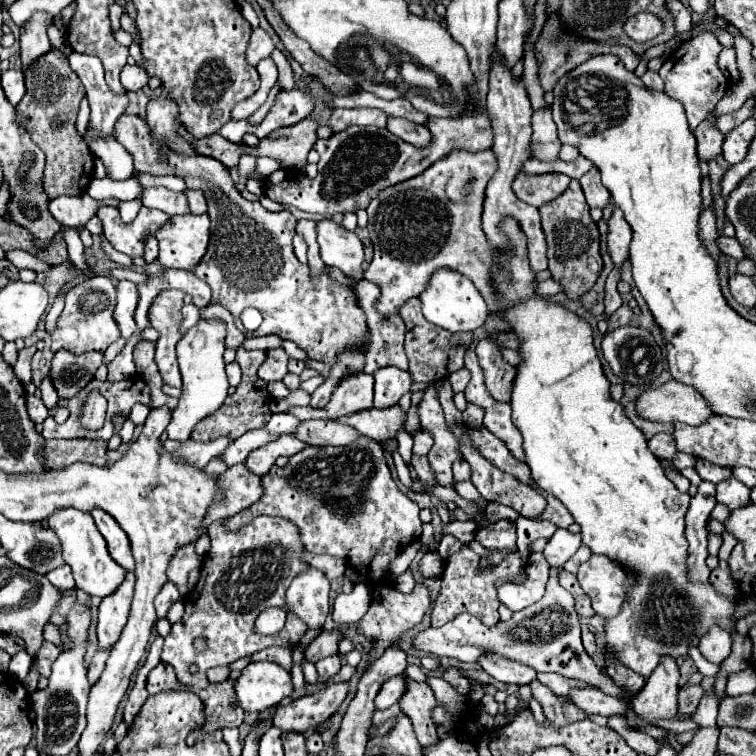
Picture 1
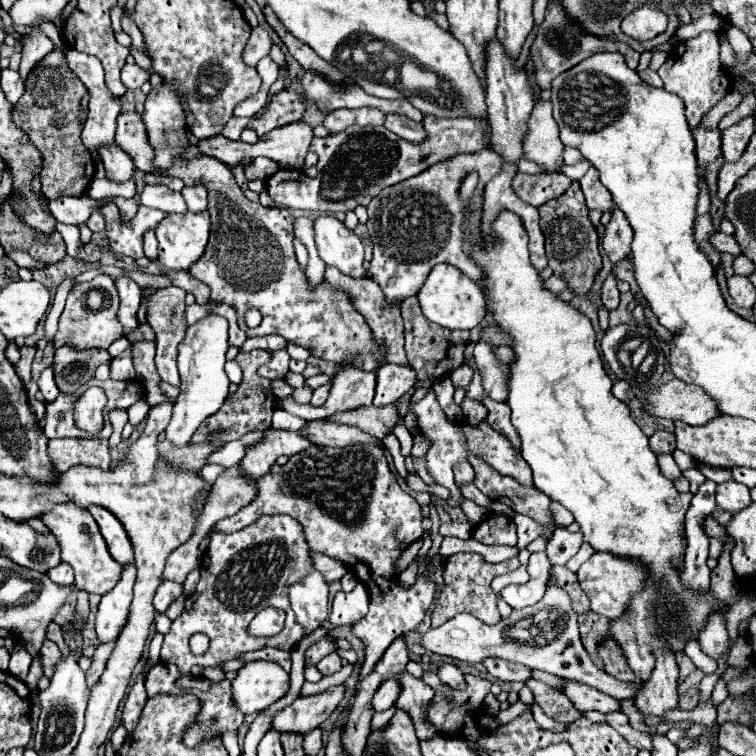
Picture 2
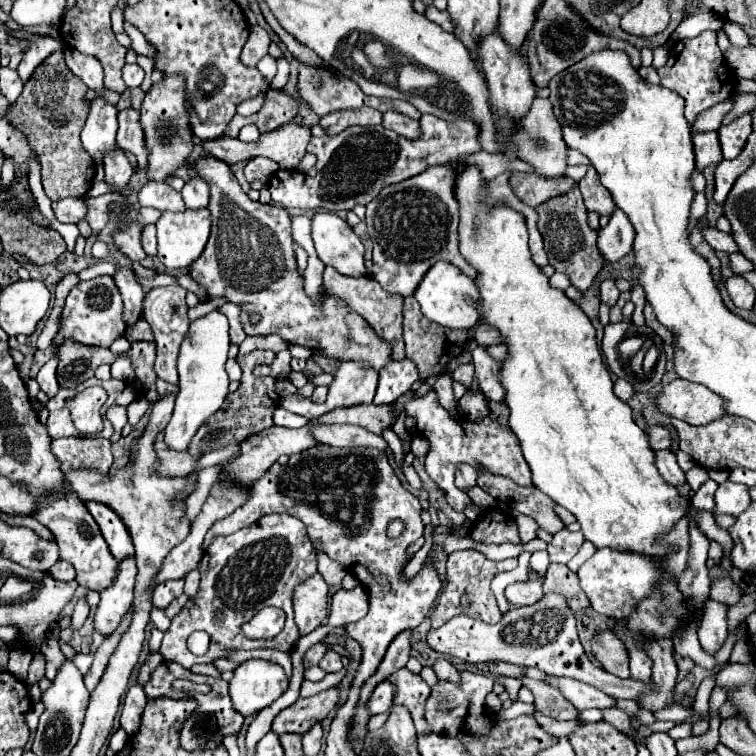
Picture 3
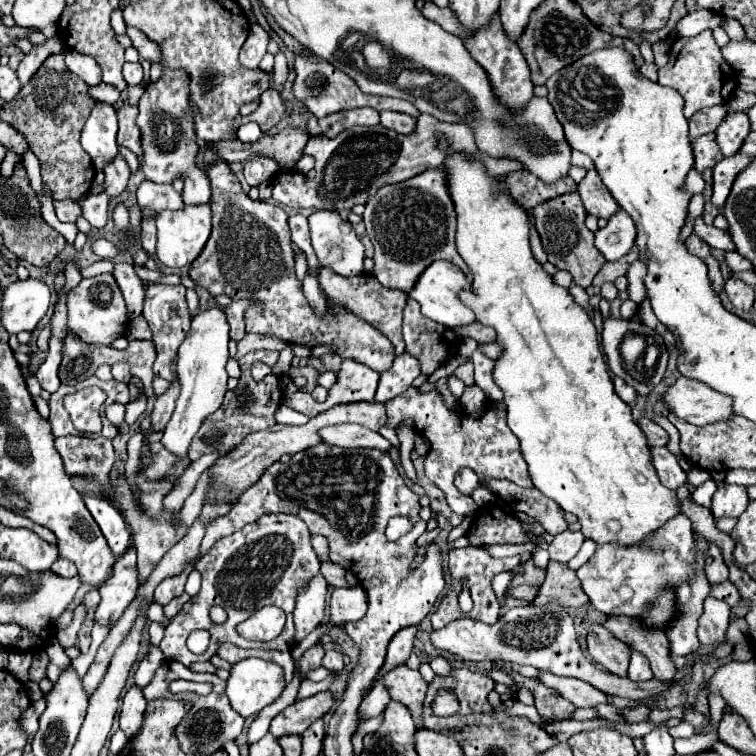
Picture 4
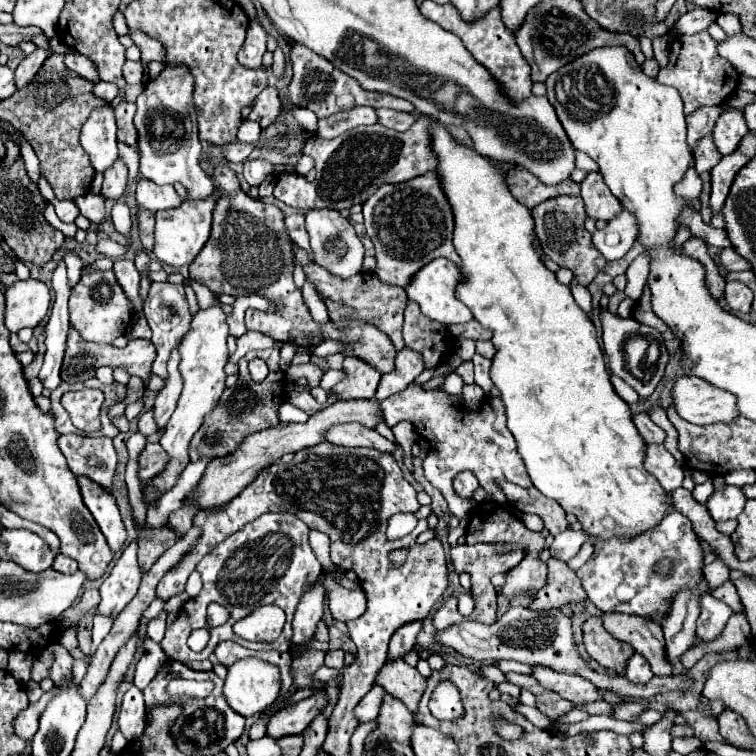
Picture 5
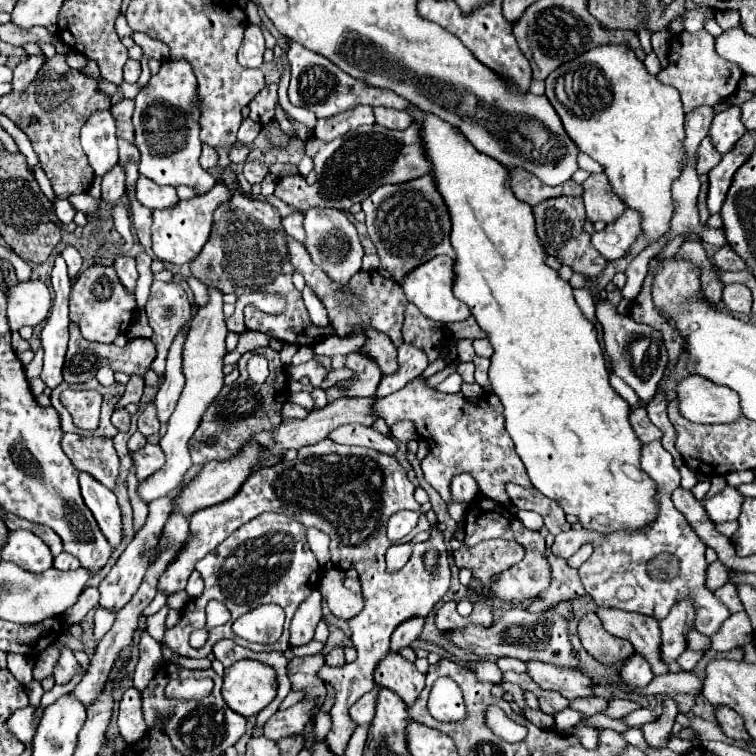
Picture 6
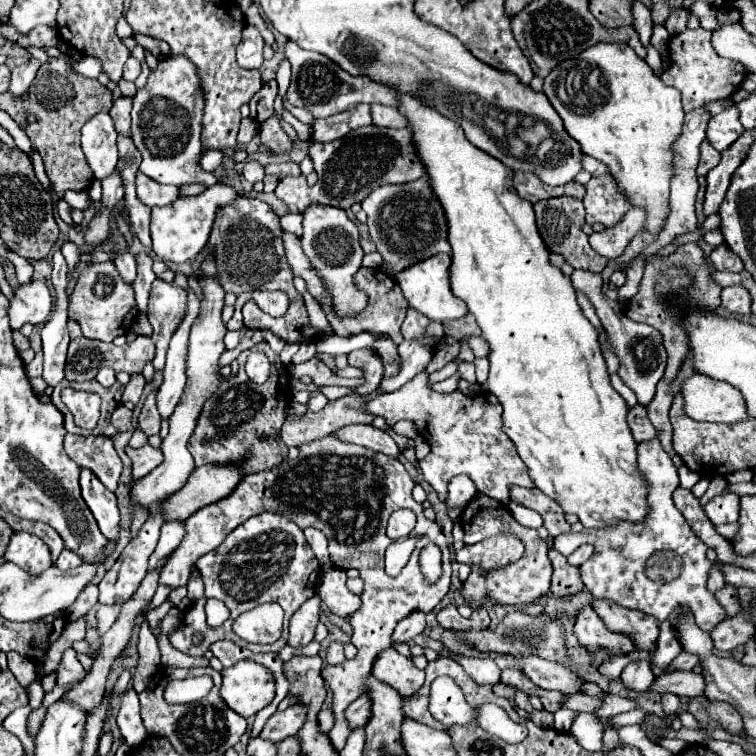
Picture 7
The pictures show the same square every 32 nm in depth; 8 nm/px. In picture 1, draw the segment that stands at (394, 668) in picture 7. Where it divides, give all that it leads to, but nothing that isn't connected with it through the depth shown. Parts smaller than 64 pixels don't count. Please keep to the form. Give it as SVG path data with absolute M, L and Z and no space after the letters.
M404 676L404 680L408 680L408 688L404 692L404 696L398 700L402 712L412 720L414 732L420 740L420 744L434 744L438 740L436 734L436 726L430 718L432 708L436 706L436 698L434 692L428 684L424 682L416 682L408 676Z

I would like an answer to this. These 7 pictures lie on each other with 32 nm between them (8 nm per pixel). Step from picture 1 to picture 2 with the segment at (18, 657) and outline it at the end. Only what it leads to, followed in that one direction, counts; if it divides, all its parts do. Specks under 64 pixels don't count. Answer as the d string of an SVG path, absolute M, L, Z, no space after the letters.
M20 648L20 650L10 654L10 668L8 668L8 672L24 682L26 674L28 674L28 668L30 668L30 662L32 662L32 656L26 652L26 648Z

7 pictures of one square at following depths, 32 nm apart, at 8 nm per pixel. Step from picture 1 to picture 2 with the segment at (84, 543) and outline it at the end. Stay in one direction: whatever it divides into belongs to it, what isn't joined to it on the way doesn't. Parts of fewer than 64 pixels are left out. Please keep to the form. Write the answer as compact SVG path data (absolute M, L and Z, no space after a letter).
M56 504L56 508L44 512L40 520L50 528L50 532L58 538L62 560L68 562L74 568L76 574L76 586L86 592L104 594L120 580L120 564L112 560L108 546L104 544L104 538L100 536L100 530L96 528L96 522L92 520L92 514L84 508L76 508L76 504Z

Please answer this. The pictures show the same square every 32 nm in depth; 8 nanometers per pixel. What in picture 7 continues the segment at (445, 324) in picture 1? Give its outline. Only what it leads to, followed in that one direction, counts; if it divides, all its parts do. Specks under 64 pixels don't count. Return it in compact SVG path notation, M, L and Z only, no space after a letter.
M436 254L430 256L426 260L420 260L408 268L404 268L404 272L396 272L394 278L396 282L400 282L402 294L408 300L408 304L422 312L424 316L428 316L430 320L438 320L438 322L446 322L446 320L456 320L462 318L468 308L466 304L456 298L450 290L450 282L448 282L448 266L450 266L450 256L448 254Z

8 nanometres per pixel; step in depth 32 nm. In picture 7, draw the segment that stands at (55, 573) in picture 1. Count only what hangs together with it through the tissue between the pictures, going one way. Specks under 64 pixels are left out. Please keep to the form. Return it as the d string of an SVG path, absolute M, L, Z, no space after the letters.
M66 548L62 550L62 554L58 556L58 562L56 562L56 566L58 566L60 570L70 570L70 568L76 568L76 566L80 566L80 564L82 564L80 556L76 556L76 552L68 552Z

